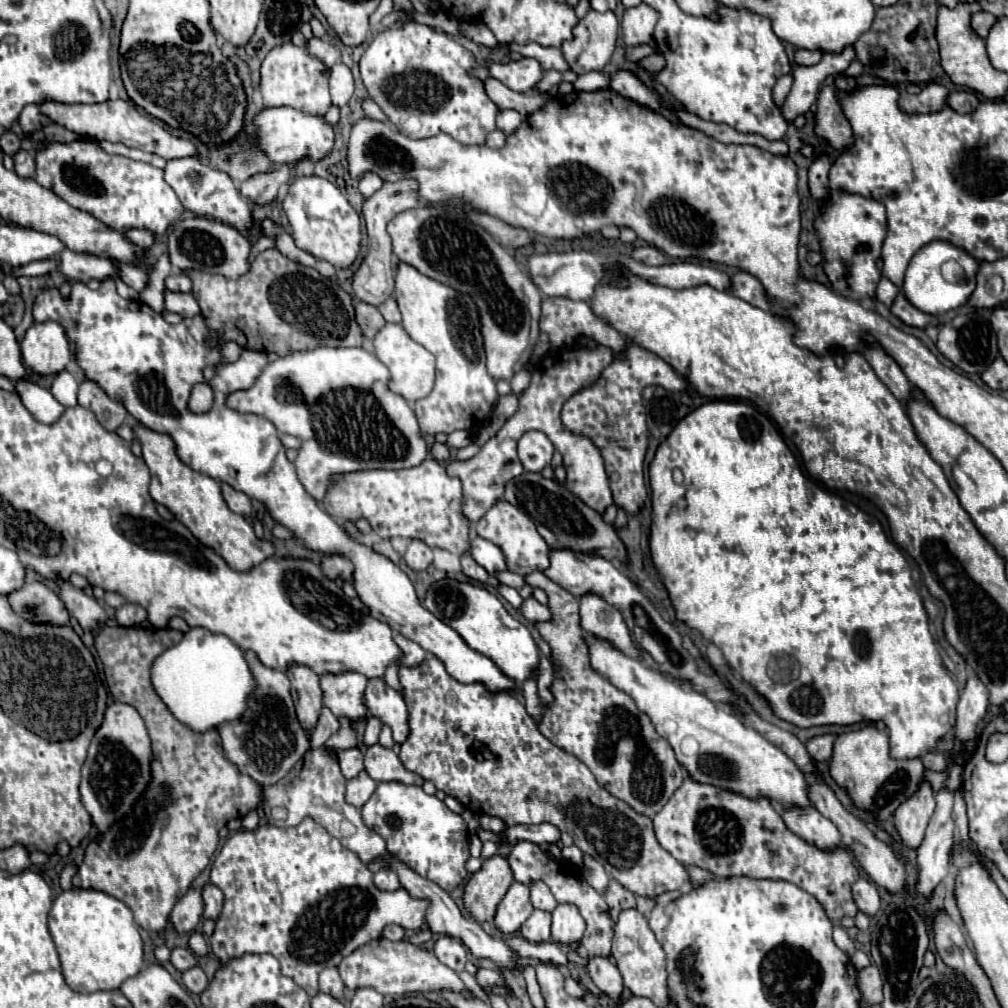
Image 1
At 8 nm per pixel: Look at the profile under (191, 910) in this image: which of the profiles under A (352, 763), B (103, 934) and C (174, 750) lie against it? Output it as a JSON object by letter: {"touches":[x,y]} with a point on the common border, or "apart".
{"A":"apart","B":"apart","C":{"touches":[175,904]}}

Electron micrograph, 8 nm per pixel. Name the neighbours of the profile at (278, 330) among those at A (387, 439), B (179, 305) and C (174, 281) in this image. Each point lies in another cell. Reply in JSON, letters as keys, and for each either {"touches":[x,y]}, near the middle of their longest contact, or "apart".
{"A":{"touches":[319,346]},"B":{"touches":[196,302]},"C":{"touches":[190,280]}}

